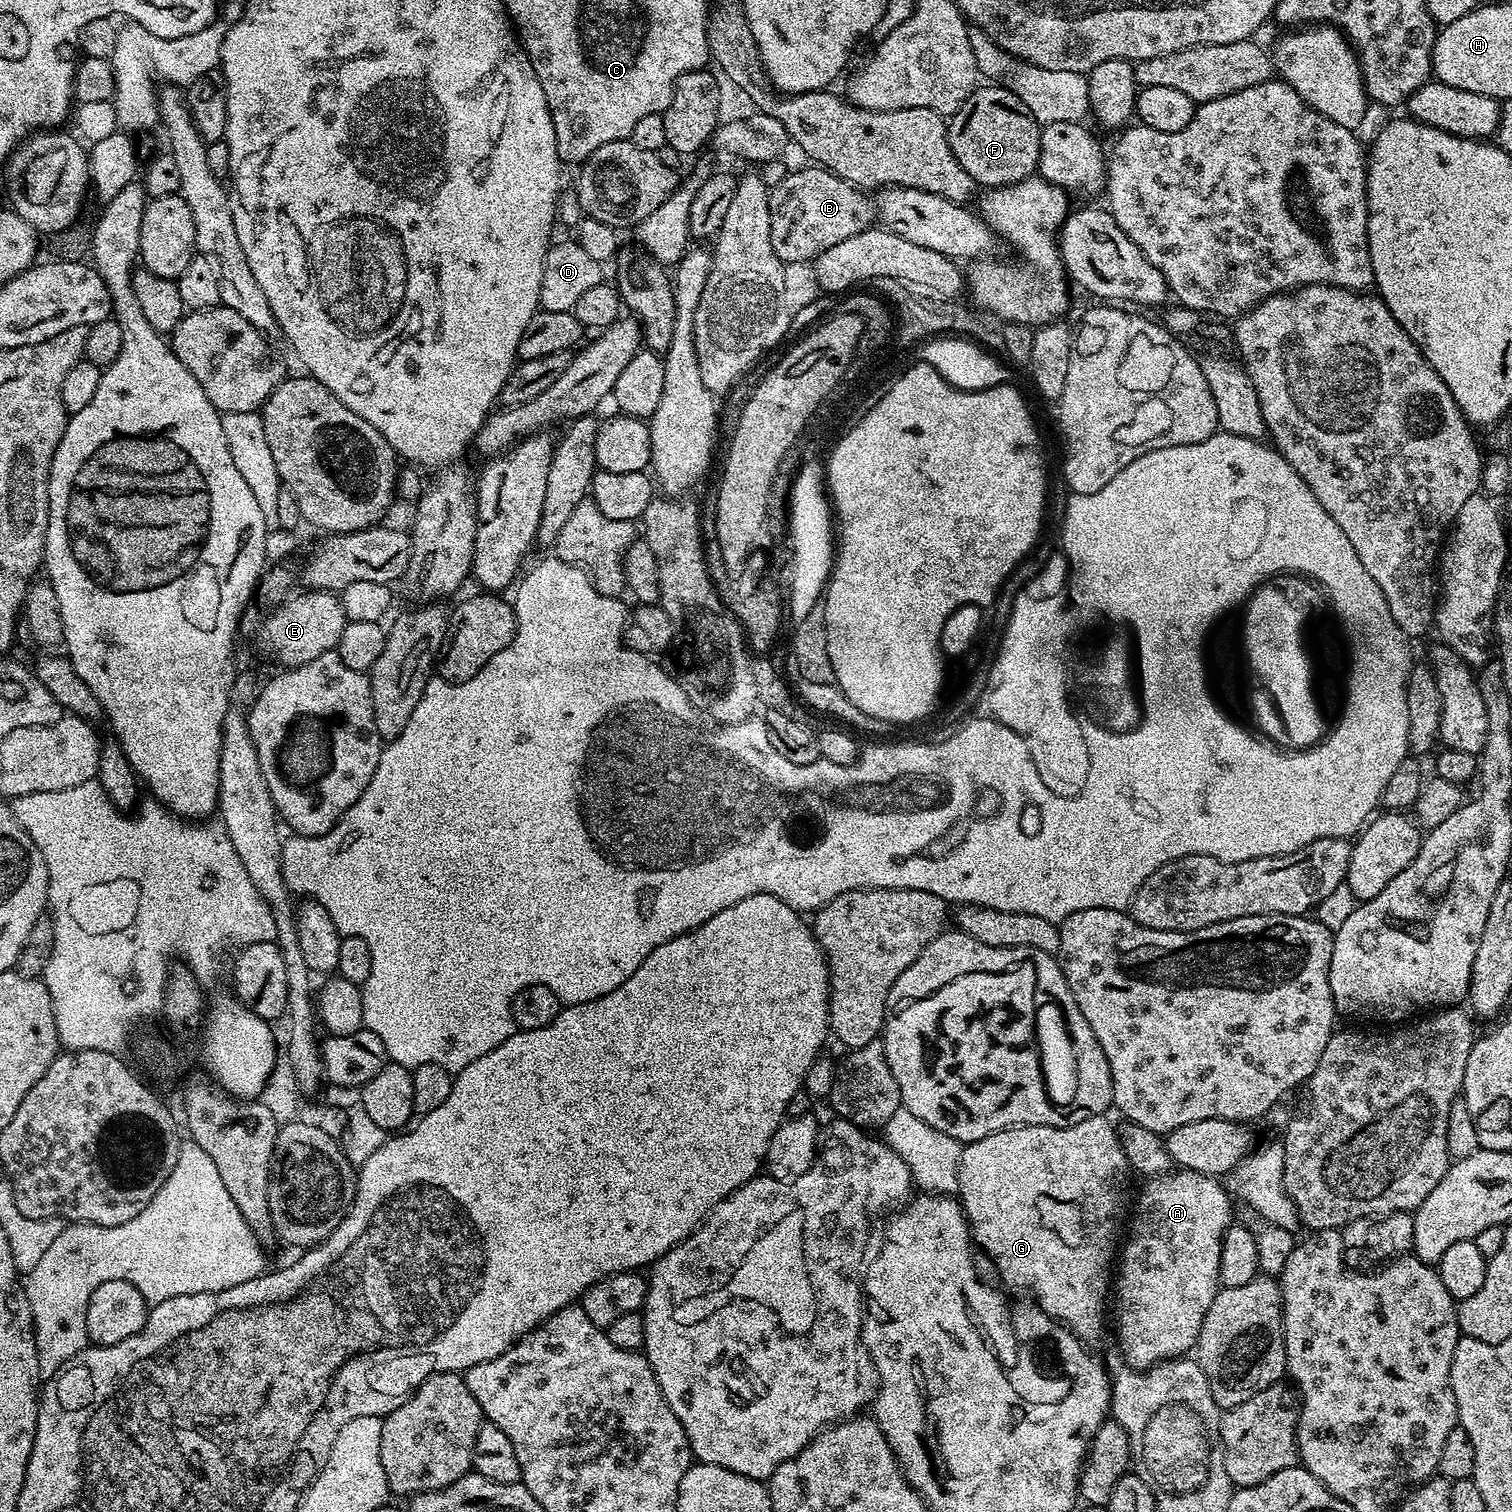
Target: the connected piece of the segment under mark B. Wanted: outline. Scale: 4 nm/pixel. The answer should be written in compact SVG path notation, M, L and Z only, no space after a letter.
M808 166L800 168L789 176L784 176L775 185L771 185L768 201L770 202L770 242L774 246L774 254L784 261L785 265L804 264L815 261L830 246L838 246L838 242L846 242L846 238L854 238L854 234L862 234L874 224L874 204L868 200L863 191L848 180L834 175L827 168Z

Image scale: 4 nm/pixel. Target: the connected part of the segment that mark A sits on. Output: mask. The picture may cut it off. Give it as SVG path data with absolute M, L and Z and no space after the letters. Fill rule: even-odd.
M1173 1170L1164 1176L1151 1177L1145 1184L1148 1185L1136 1200L1136 1213L1133 1216L1131 1213L1126 1239L1118 1256L1118 1271L1114 1276L1116 1336L1120 1339L1123 1363L1137 1370L1160 1364L1163 1360L1183 1357L1195 1349L1196 1339L1202 1330L1202 1318L1206 1318L1210 1302L1214 1302L1216 1293L1222 1287L1220 1247L1226 1230L1234 1223L1233 1197L1215 1176Z

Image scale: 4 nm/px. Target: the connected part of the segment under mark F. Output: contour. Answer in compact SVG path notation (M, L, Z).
M992 82L976 87L970 98L958 106L947 125L954 158L958 158L962 170L985 189L1017 184L1039 169L1042 125L1008 88Z

